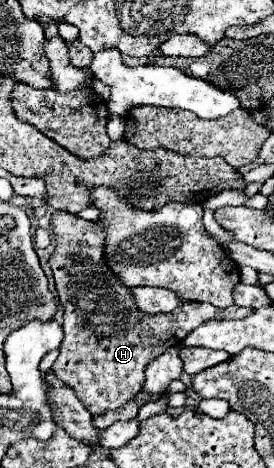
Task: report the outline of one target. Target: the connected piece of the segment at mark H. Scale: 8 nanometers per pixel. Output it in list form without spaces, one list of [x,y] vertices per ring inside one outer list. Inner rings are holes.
[[[55,210],[51,214],[51,232],[57,246],[49,258],[49,266],[65,308],[65,336],[59,346],[59,358],[51,370],[63,384],[75,390],[75,396],[93,416],[129,404],[141,390],[145,366],[167,348],[181,344],[185,336],[205,320],[237,320],[253,312],[253,308],[235,304],[231,308],[215,308],[211,304],[185,302],[171,314],[147,316],[135,308],[131,290],[107,268],[103,260],[107,232],[103,232],[103,228],[77,214]]]

